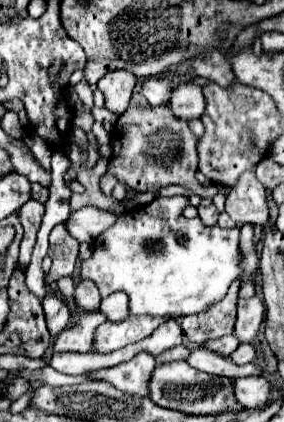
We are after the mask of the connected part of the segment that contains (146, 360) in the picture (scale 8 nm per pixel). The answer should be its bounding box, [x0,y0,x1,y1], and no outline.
[93,353,155,397]

